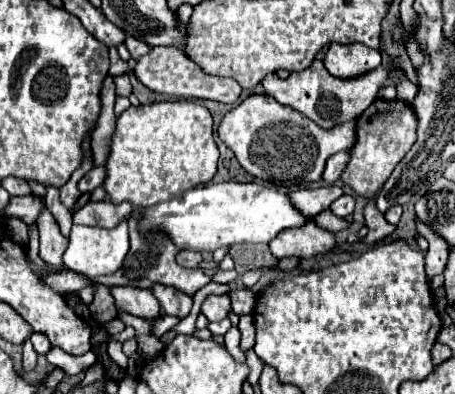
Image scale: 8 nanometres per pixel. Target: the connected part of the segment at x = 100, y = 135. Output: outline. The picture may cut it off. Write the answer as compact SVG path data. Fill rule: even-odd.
M106 76L104 86L102 86L102 112L98 118L98 126L92 134L92 154L94 154L94 164L96 166L104 166L110 154L110 140L114 134L114 124L116 124L116 116L114 116L114 76Z

